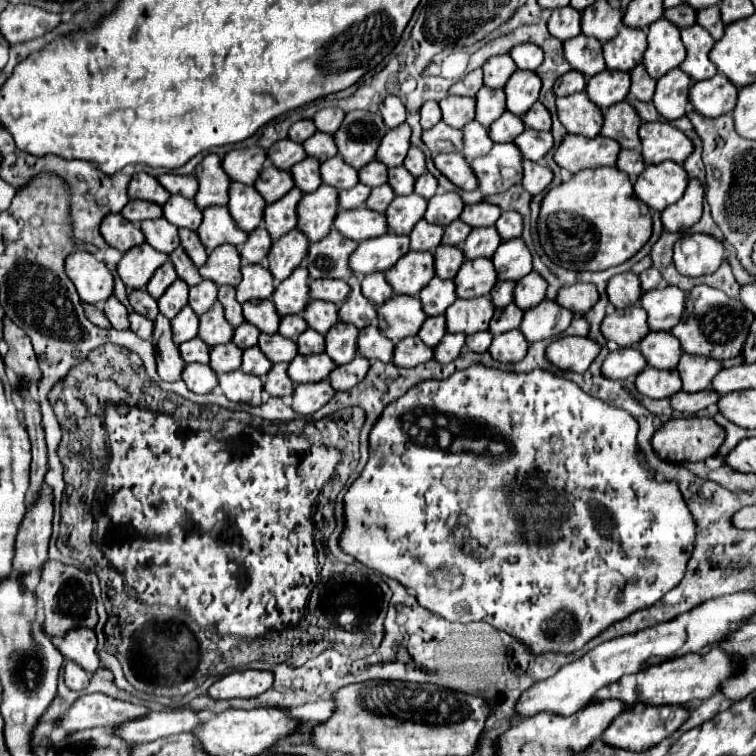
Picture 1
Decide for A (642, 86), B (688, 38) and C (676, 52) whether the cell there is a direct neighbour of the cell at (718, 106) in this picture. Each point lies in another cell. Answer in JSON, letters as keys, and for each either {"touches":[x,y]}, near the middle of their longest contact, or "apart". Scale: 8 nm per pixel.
{"A":"apart","B":{"touches":[705,78]},"C":"apart"}

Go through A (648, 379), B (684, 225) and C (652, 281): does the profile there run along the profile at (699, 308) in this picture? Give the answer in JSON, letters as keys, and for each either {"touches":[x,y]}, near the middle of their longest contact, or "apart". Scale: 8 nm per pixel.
{"A":"apart","B":"apart","C":"apart"}

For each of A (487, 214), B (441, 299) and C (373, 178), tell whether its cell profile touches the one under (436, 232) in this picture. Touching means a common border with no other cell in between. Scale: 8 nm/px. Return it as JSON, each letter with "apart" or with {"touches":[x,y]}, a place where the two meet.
{"A":"apart","B":"apart","C":"apart"}

